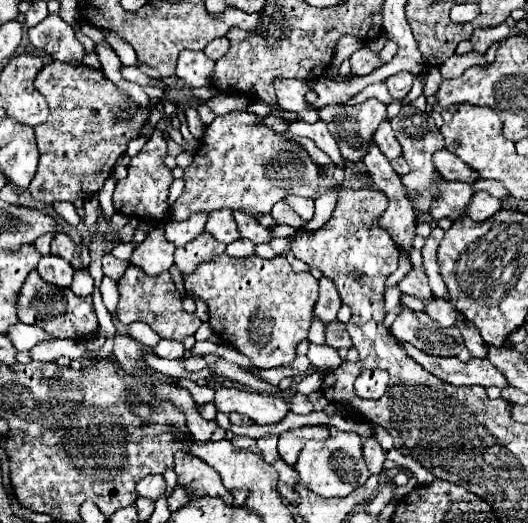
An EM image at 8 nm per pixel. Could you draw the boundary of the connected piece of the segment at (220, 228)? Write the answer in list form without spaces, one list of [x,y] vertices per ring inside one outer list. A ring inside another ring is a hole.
[[[232,209],[212,211],[208,217],[208,223],[206,223],[206,231],[212,233],[212,237],[222,243],[232,243],[232,241],[240,239],[240,231],[238,231],[238,225],[236,225],[232,213],[234,213]]]

